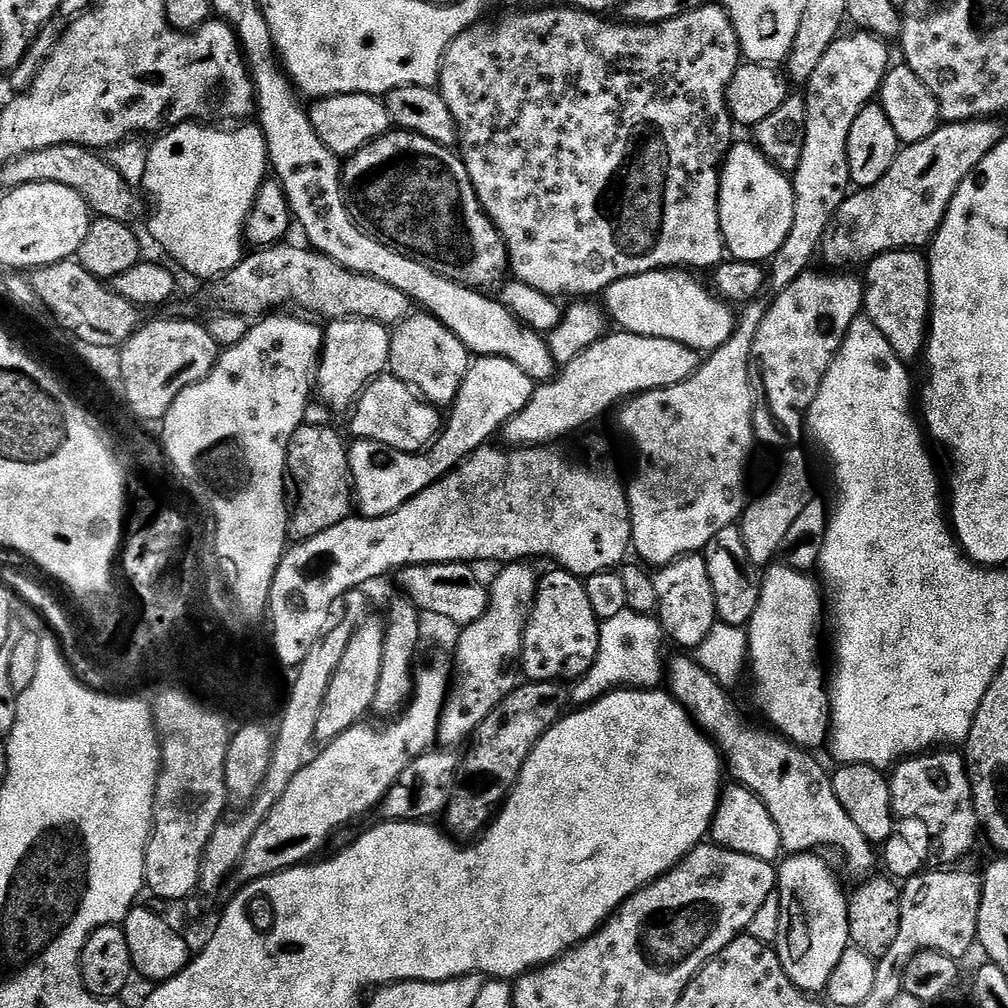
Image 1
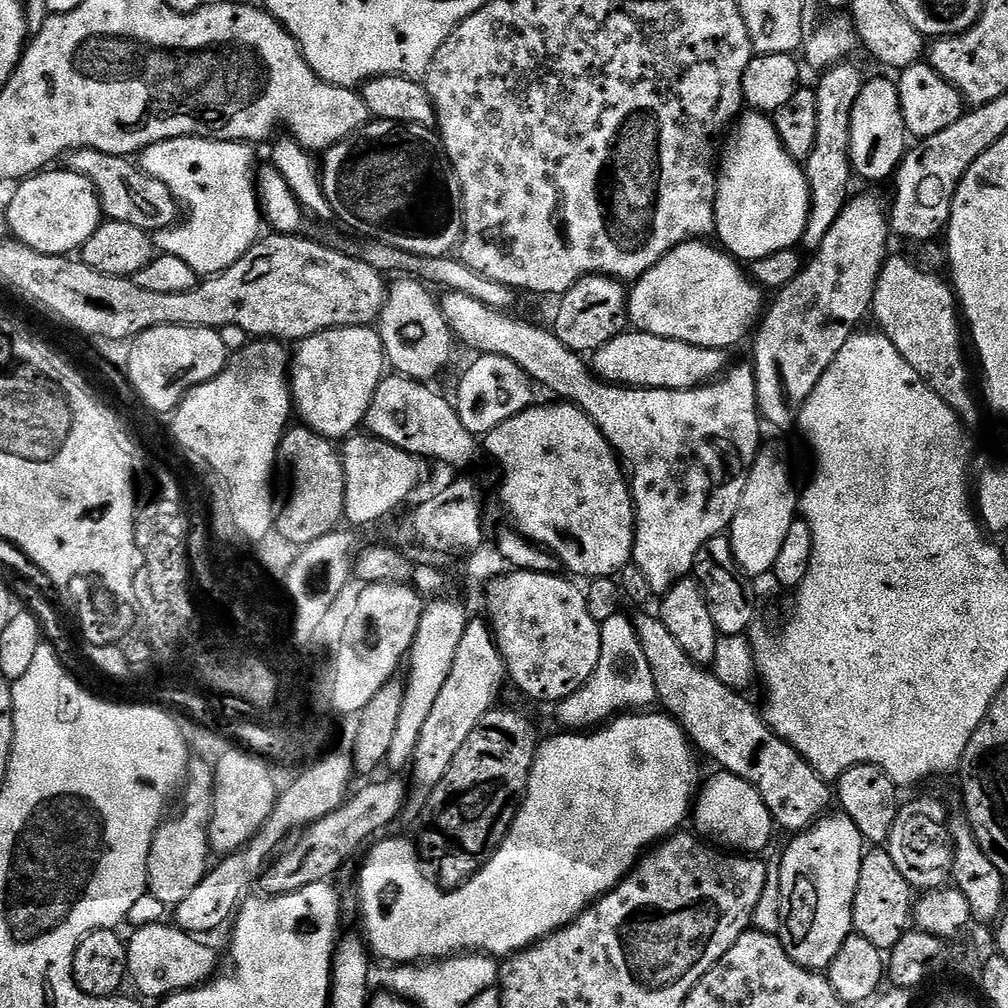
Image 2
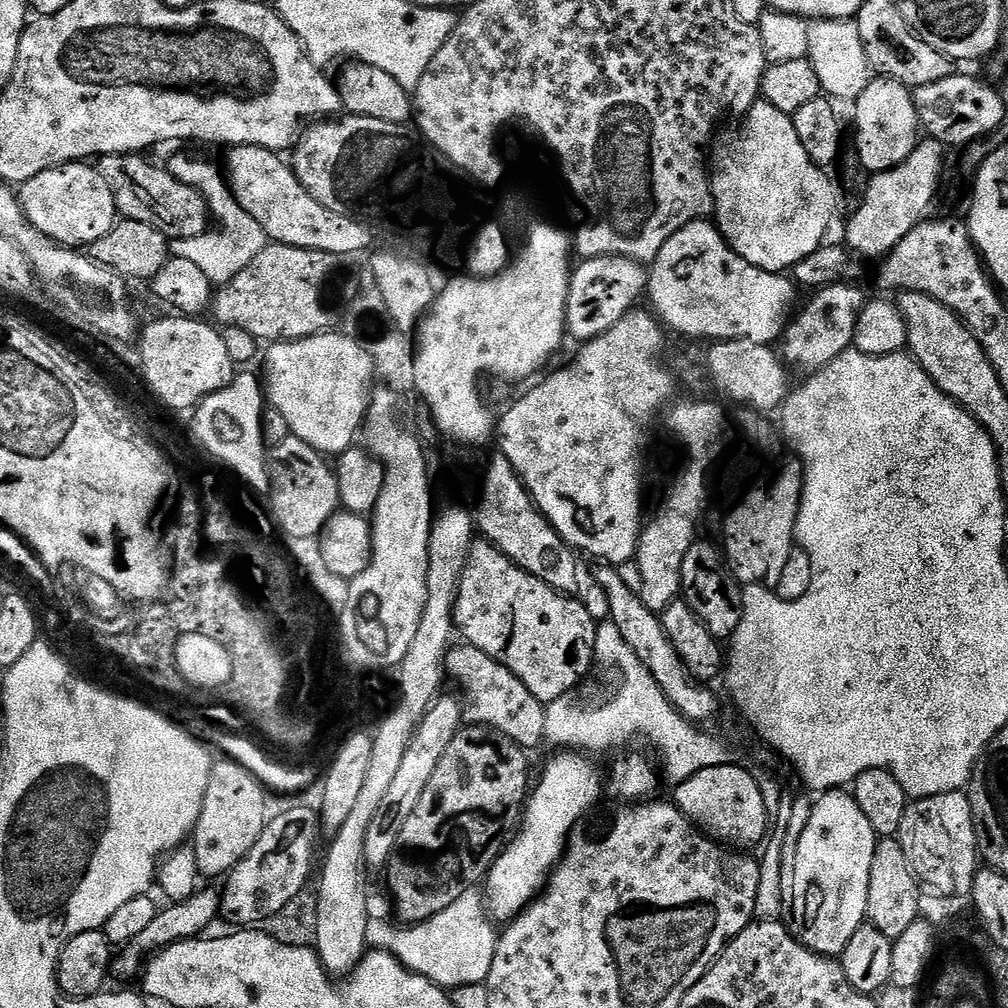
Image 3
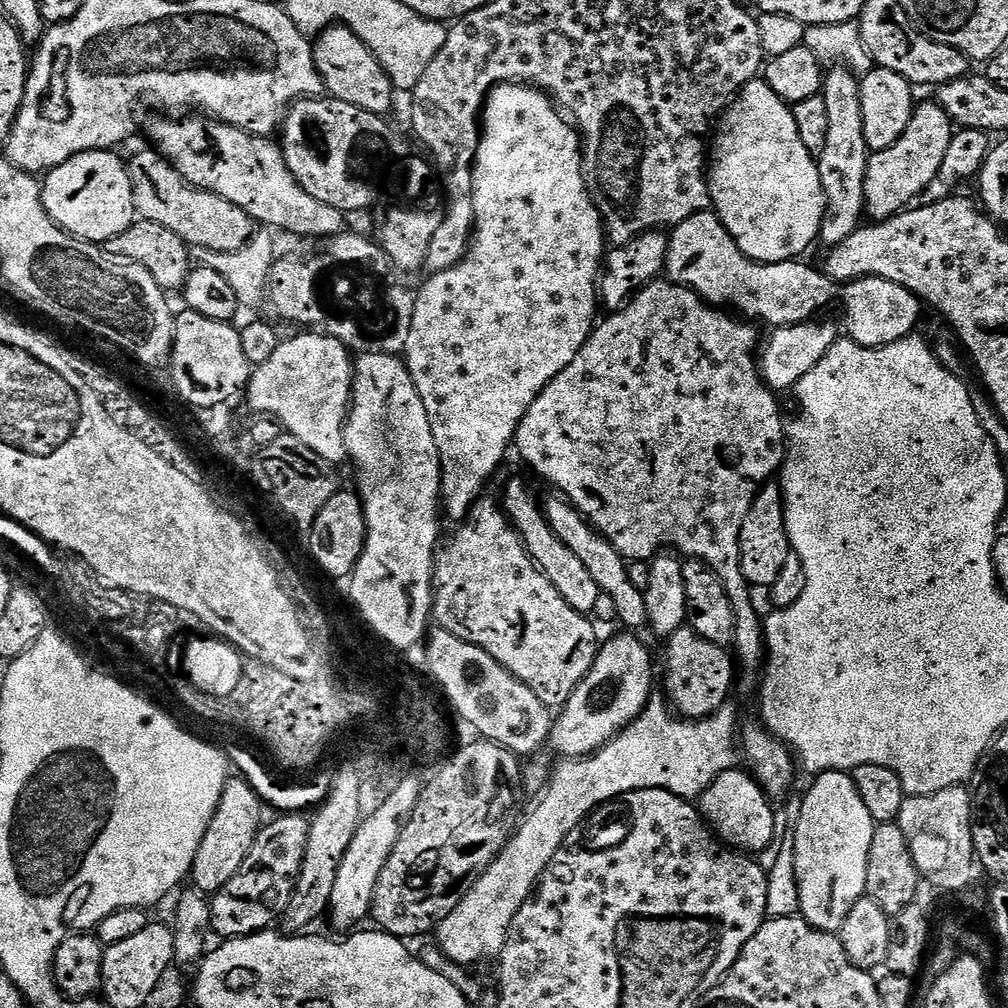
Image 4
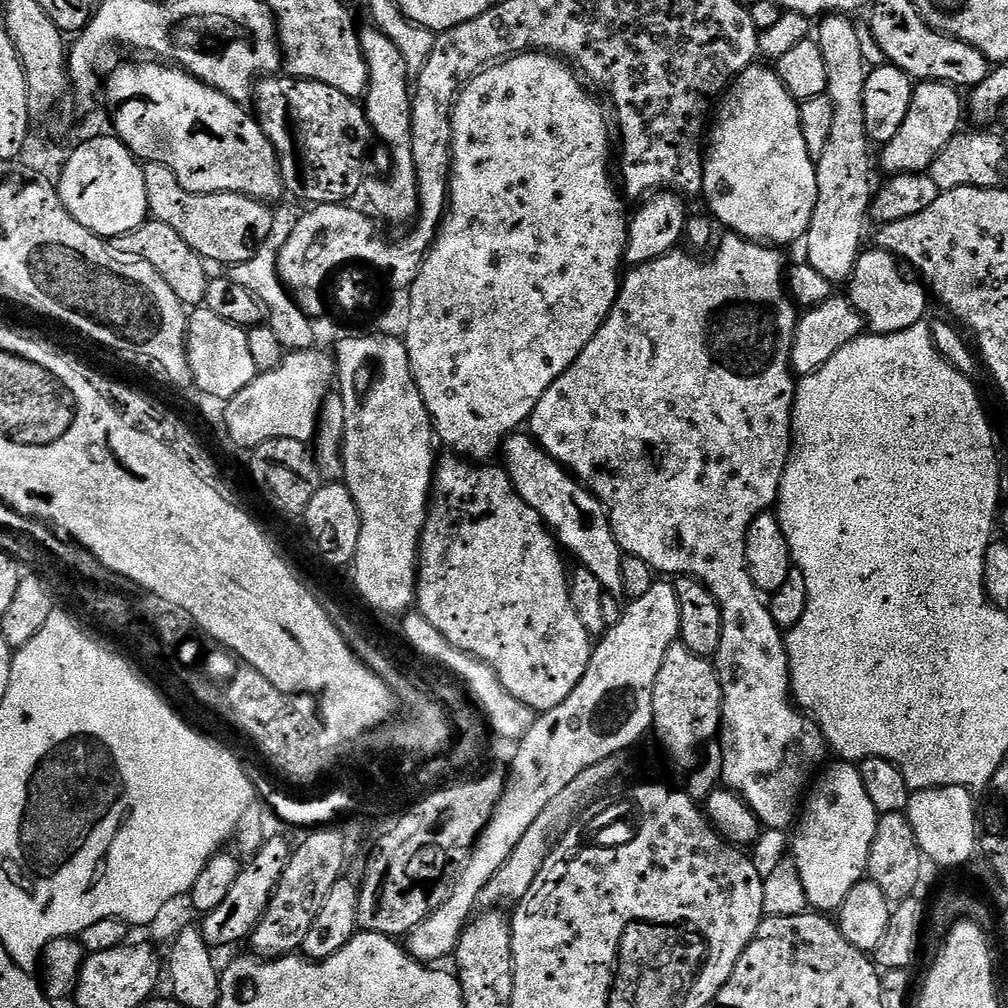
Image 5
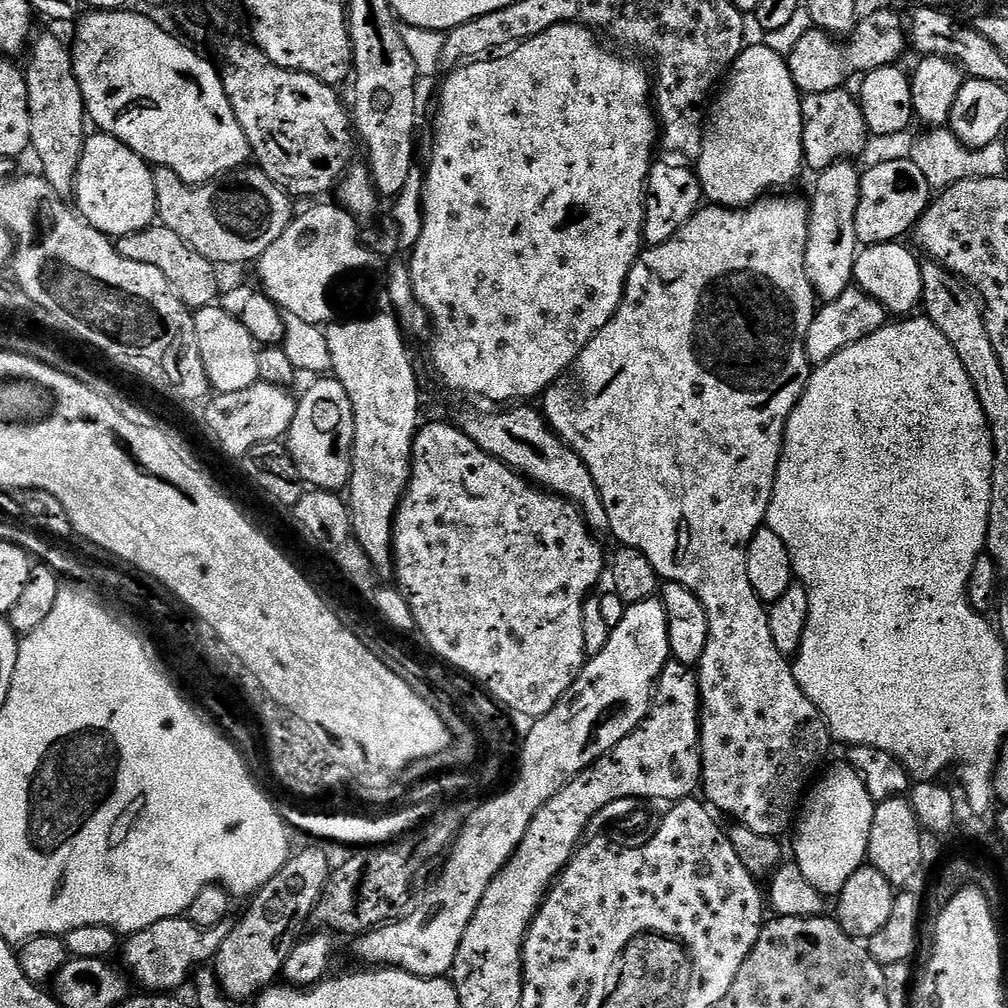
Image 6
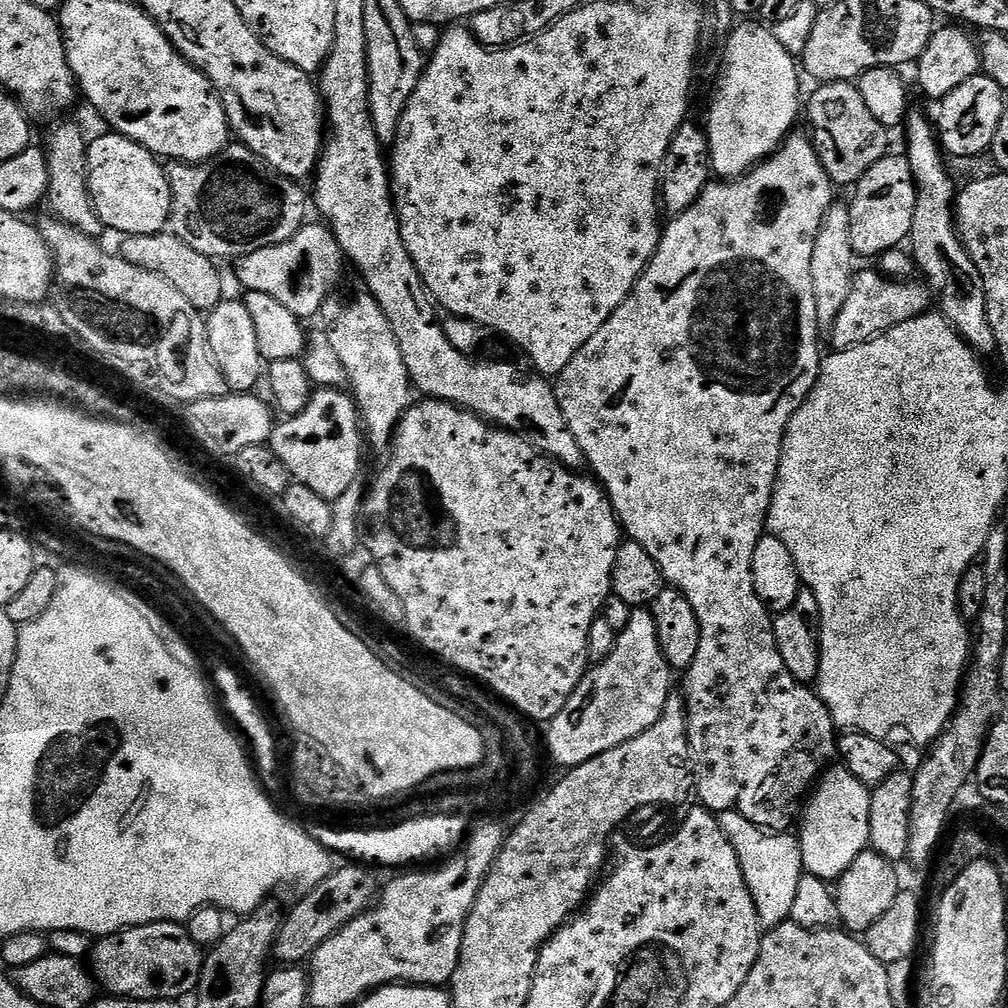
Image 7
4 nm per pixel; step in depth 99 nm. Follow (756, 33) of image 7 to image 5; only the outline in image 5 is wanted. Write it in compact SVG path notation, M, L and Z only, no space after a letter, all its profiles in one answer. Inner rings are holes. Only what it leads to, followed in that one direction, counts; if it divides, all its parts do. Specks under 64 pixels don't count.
M760 62L753 64L729 84L719 101L706 136L702 196L708 199L707 211L717 221L720 219L729 233L746 240L785 246L795 240L796 243L803 241L807 236L810 218L818 202L816 160L810 150L806 150L806 138L802 138L800 104L792 97L790 90L786 90L775 67Z

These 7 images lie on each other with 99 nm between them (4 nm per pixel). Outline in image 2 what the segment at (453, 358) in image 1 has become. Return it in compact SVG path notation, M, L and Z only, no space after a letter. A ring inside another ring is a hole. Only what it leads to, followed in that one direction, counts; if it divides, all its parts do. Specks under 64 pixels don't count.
M396 278L391 281L388 290L388 300L380 311L378 333L384 347L384 359L390 365L393 373L407 376L410 380L432 382L435 376L444 372L444 367L452 360L452 344L454 337L448 327L443 310L440 309L437 297L432 297L433 289L427 283L415 278Z

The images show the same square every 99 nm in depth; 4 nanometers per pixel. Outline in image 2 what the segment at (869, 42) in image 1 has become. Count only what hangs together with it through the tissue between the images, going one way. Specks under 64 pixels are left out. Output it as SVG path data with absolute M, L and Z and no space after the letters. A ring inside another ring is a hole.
M843 62L828 69L819 78L820 85L814 91L818 102L818 134L814 140L814 150L806 161L808 188L812 191L812 205L806 222L802 241L803 247L815 250L822 246L822 238L830 234L830 226L838 222L838 214L848 205L848 187L854 181L852 159L850 158L850 118L854 102L862 90L866 73L853 62Z

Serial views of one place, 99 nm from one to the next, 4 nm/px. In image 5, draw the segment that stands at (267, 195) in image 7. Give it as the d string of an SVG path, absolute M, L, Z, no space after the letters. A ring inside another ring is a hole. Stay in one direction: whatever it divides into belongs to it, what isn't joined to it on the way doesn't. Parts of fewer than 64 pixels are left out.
M145 163L143 169L151 219L166 222L166 226L186 238L186 246L213 265L231 266L254 258L256 251L267 241L264 239L272 232L272 212L268 209L271 207L263 200L237 192L188 192L166 166Z

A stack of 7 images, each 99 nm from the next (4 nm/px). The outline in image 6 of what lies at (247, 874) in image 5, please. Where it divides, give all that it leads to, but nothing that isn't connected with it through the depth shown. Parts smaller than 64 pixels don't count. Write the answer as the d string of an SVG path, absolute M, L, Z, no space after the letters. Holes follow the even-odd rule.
M187 918L175 920L159 920L154 926L146 926L146 930L133 932L123 941L124 964L127 975L141 984L141 989L152 994L172 994L184 983L189 983L194 969L215 961L222 942L226 942L226 934L230 934L233 921L231 919L218 922L213 928L199 928ZM200 964L200 965L198 965ZM128 967L128 968L127 968ZM189 975L189 976L188 976ZM136 979L136 980L135 980Z

